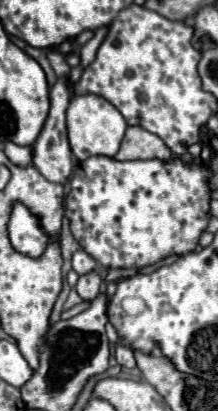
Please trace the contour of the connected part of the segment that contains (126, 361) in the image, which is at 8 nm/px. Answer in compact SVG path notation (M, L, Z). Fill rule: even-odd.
M122 344L116 346L116 360L120 366L124 368L136 368L136 358L134 358L134 352Z

